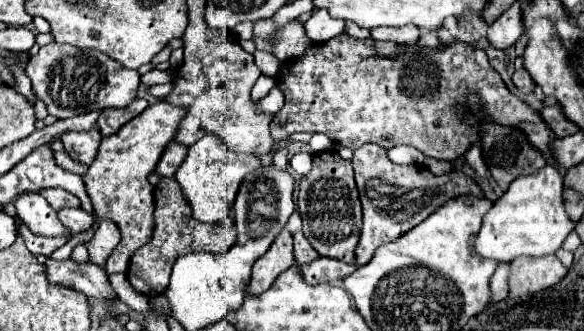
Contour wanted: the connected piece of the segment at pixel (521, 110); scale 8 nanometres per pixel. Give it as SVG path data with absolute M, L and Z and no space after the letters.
M342 33L330 39L328 43L320 43L308 49L302 57L284 61L284 71L280 67L276 75L276 83L282 89L286 103L270 123L272 137L276 137L276 141L284 141L294 131L324 133L334 143L350 147L352 151L362 147L364 143L376 143L384 149L392 149L396 145L412 145L418 151L422 151L426 157L454 161L456 157L464 155L464 149L468 149L468 141L472 141L472 131L468 129L468 125L460 125L460 121L452 117L452 105L454 103L466 105L466 93L474 91L480 95L484 113L490 119L502 125L516 125L518 129L524 129L528 133L528 141L532 141L536 149L540 149L546 157L552 155L550 143L556 139L554 131L544 123L538 111L534 111L528 103L524 103L506 89L502 77L492 69L484 49L460 41L456 41L450 47L442 45L438 53L432 53L432 49L418 49L416 45L398 45L398 47L404 51L402 57L380 59L372 47L372 39L356 41L346 33Z

